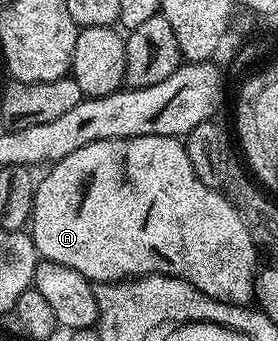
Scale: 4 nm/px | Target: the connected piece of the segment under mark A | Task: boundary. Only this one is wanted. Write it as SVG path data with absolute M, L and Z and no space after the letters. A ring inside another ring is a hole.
M142 135L128 139L106 139L93 141L85 145L85 149L77 149L77 153L69 153L69 157L59 160L50 168L51 171L44 179L38 180L35 188L35 200L31 206L31 221L29 234L35 242L40 260L48 259L57 265L65 265L69 269L77 269L92 284L113 283L138 277L140 275L171 275L175 279L183 279L189 285L201 289L209 297L222 303L237 303L247 305L256 298L255 285L257 282L257 266L255 255L257 248L251 239L249 229L243 224L239 211L234 208L223 193L214 187L205 186L193 173L193 165L189 165L189 153L186 146L174 135Z

